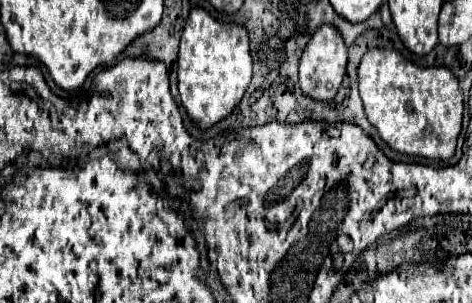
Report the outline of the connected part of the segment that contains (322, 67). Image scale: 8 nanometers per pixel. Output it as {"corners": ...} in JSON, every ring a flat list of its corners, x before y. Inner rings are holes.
{"corners":[[321,26,311,42,307,44,301,62,299,62,299,86,303,90,303,94,307,94,309,98,315,100,331,100,345,76,345,66,347,66,347,48,343,38,339,36,339,32,331,26]]}

